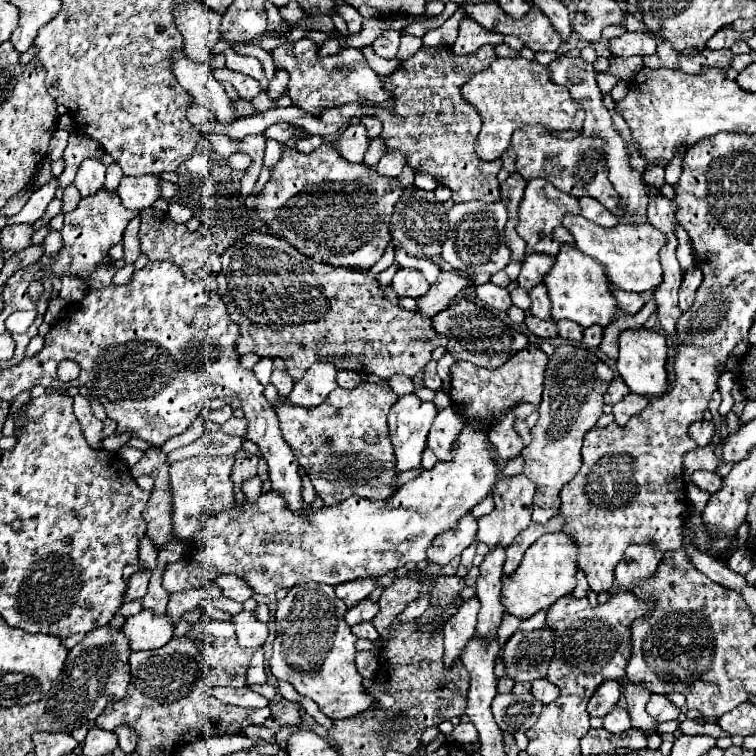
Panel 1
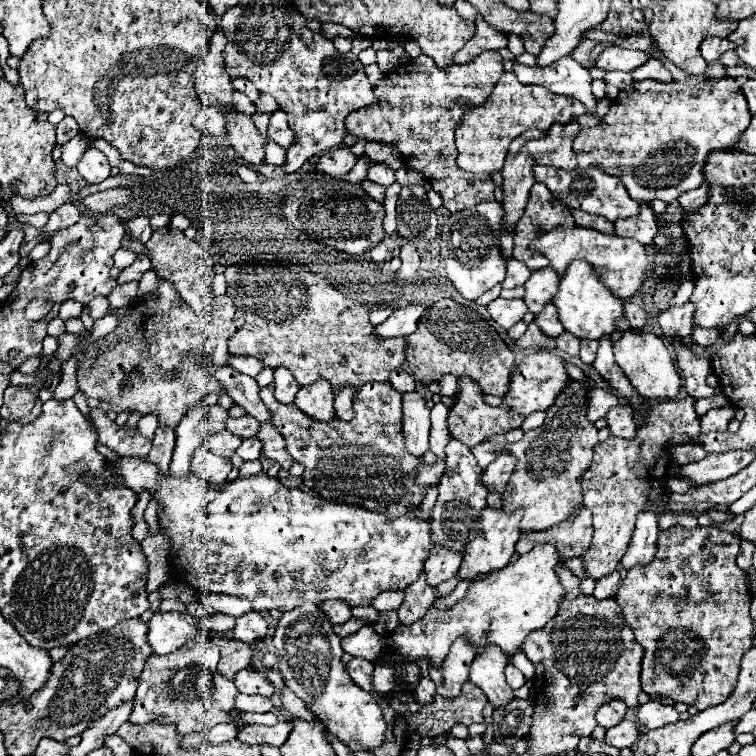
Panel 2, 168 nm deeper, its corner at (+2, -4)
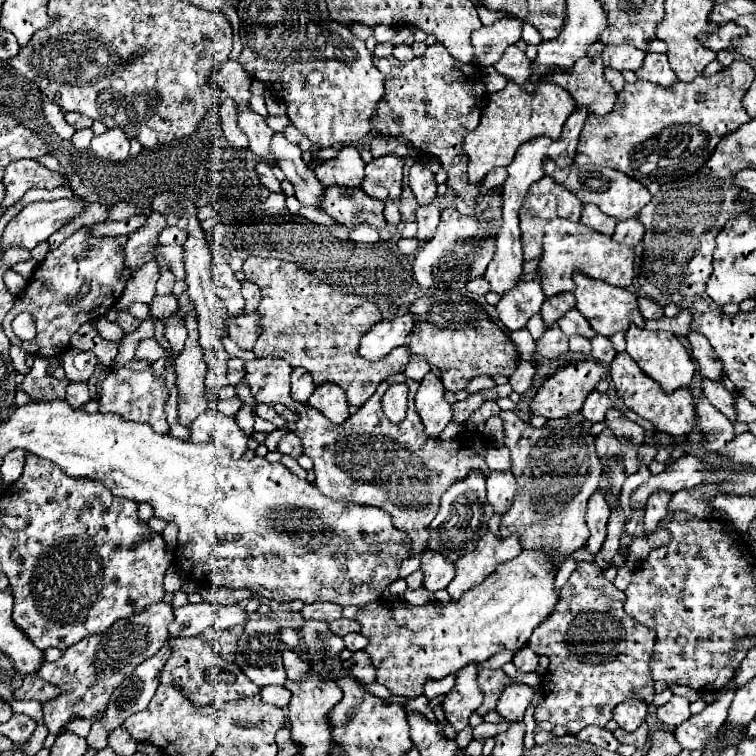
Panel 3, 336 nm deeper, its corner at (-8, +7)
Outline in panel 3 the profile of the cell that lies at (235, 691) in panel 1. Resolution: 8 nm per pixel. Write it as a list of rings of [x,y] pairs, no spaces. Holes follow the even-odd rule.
[[[268,686],[268,688],[260,690],[260,698],[268,704],[274,704],[274,706],[282,708],[290,702],[290,690],[284,688],[284,686]]]

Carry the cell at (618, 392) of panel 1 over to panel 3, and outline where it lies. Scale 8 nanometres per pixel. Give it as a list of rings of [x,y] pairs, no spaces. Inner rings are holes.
[[[592,390],[586,400],[584,400],[584,406],[582,406],[582,412],[586,416],[586,420],[590,422],[600,422],[604,420],[606,416],[606,410],[610,408],[610,396],[608,394],[602,394],[598,390]]]

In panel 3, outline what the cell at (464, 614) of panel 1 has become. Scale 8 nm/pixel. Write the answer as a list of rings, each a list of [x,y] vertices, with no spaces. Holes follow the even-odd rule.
[[[468,664],[456,672],[456,684],[446,694],[442,708],[446,714],[446,720],[454,726],[456,732],[468,726],[470,714],[482,704],[482,692],[476,682],[478,676],[478,664]]]

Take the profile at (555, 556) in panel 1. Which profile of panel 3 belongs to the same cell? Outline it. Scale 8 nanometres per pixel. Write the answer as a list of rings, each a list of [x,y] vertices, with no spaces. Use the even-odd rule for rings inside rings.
[[[526,550],[514,560],[498,564],[496,572],[492,572],[484,582],[476,588],[470,588],[462,594],[460,600],[450,600],[448,604],[430,602],[424,606],[410,606],[408,602],[372,602],[366,604],[366,610],[356,616],[362,624],[362,634],[370,636],[366,652],[378,668],[378,682],[384,684],[390,692],[398,696],[416,698],[424,692],[424,682],[428,678],[440,680],[448,674],[454,674],[462,666],[470,662],[484,662],[490,656],[510,650],[518,652],[532,636],[534,628],[544,622],[556,608],[558,596],[554,588],[556,568],[544,550]]]

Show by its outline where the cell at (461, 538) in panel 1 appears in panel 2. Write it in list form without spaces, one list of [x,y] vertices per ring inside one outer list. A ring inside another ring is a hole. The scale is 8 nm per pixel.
[[[442,547],[434,549],[434,555],[430,555],[424,563],[424,573],[428,585],[436,587],[438,583],[452,579],[458,573],[458,567],[462,563],[462,553],[456,551],[446,551]]]

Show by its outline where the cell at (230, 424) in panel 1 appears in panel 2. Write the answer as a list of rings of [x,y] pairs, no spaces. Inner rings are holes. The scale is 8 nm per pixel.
[[[244,415],[244,417],[240,417],[240,419],[232,419],[232,417],[228,417],[228,421],[226,421],[226,429],[232,431],[234,435],[242,437],[242,439],[248,439],[248,437],[254,437],[254,435],[258,433],[260,423],[258,423],[254,417],[250,417],[250,415]]]

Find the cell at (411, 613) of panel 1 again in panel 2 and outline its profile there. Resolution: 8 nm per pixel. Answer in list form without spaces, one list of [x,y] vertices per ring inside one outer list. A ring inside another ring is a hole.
[[[422,573],[416,583],[410,583],[404,589],[404,601],[398,609],[400,623],[414,623],[422,611],[428,611],[428,607],[434,603],[436,589],[426,583],[426,575]]]

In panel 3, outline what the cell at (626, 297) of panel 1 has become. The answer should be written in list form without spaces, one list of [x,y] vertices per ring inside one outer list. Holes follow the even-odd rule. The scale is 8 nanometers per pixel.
[[[638,298],[638,306],[640,306],[640,312],[642,316],[648,320],[648,318],[662,318],[662,306],[650,298]]]

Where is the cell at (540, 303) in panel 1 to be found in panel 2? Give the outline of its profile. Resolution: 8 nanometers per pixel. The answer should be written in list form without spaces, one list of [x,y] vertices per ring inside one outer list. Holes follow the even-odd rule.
[[[546,305],[544,311],[534,319],[534,323],[548,335],[548,337],[558,337],[564,333],[562,323],[558,323],[558,311],[554,305]]]

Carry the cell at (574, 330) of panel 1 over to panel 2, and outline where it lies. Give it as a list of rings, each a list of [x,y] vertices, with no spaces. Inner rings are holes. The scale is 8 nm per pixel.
[[[564,331],[558,339],[558,351],[570,355],[570,357],[578,357],[578,349],[580,349],[580,339],[574,339],[574,335],[570,335],[568,331]]]

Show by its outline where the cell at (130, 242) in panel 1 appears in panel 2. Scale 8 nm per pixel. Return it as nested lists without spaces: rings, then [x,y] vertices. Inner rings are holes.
[[[134,217],[125,224],[125,229],[128,234],[134,239],[145,244],[151,237],[153,229],[150,225],[148,217]]]

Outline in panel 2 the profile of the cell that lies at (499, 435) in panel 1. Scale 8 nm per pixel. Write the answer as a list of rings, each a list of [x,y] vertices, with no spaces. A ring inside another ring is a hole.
[[[506,451],[498,453],[496,461],[492,461],[484,469],[484,473],[482,473],[482,485],[486,489],[494,489],[498,493],[504,493],[504,487],[506,487],[506,483],[510,479],[512,471],[514,471],[514,465],[516,465],[516,461],[514,461],[512,455],[508,455]]]

